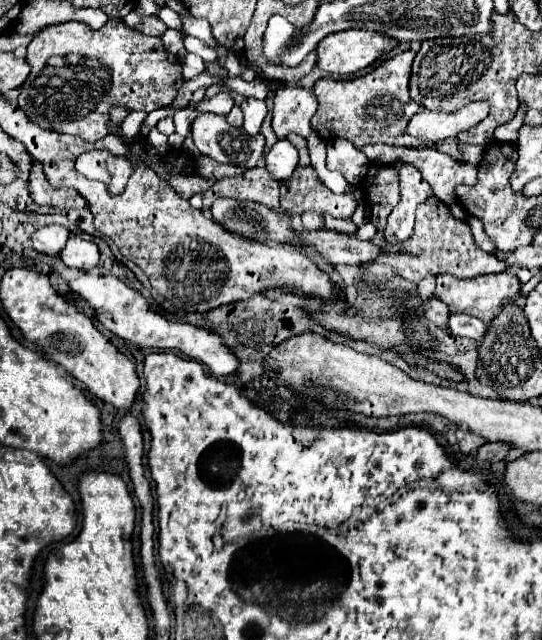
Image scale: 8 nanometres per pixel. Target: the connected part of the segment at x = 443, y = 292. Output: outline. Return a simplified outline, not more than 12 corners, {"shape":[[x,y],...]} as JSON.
{"shape":[[507,271],[457,279],[437,277],[435,297],[451,313],[487,323],[503,301],[519,297]]}

